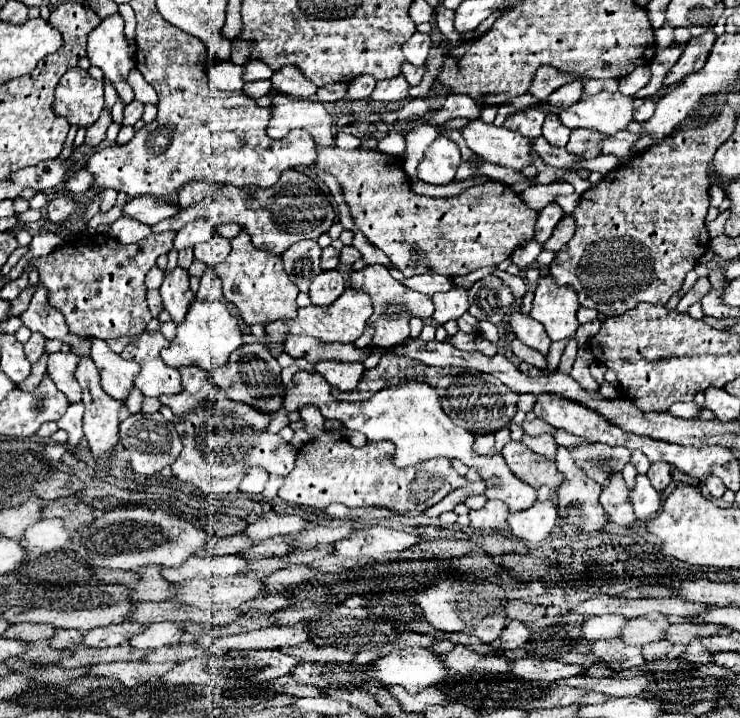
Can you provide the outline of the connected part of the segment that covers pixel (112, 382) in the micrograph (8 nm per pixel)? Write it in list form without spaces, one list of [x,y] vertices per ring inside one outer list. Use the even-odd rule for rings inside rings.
[[[93,339],[91,343],[93,343],[91,359],[99,369],[103,391],[109,397],[125,403],[125,399],[129,397],[129,391],[133,389],[135,375],[139,373],[139,365],[133,361],[125,361],[121,355],[113,353],[103,339]]]

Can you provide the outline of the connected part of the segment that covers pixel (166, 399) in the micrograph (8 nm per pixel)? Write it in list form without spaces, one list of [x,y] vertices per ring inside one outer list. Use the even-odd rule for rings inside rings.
[[[183,367],[179,369],[183,377],[183,391],[179,395],[163,395],[161,403],[167,405],[175,415],[183,417],[189,413],[195,413],[201,405],[215,403],[215,383],[211,383],[211,377],[199,369],[199,367]]]

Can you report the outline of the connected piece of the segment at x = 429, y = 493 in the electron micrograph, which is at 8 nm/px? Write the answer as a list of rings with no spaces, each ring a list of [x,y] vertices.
[[[325,431],[299,449],[295,469],[285,477],[279,497],[297,507],[325,509],[331,503],[341,503],[351,509],[385,507],[401,515],[417,515],[439,503],[447,493],[467,483],[457,475],[449,459],[435,459],[399,469],[391,463],[394,452],[395,445],[389,440],[353,447],[339,431]]]

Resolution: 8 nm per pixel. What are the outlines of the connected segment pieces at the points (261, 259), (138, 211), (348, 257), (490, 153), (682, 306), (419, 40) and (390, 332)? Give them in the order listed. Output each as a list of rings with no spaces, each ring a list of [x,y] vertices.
[[[241,231],[231,241],[231,245],[233,249],[227,259],[215,267],[215,273],[223,281],[225,301],[233,303],[239,309],[239,315],[247,325],[271,323],[277,319],[293,319],[297,315],[295,299],[299,295],[299,289],[289,281],[281,257],[255,249],[245,231]]]
[[[137,197],[125,205],[123,215],[137,219],[145,225],[155,225],[163,219],[177,215],[177,211],[179,211],[177,205],[165,203],[165,199],[161,199],[161,197]]]
[[[347,245],[347,247],[343,247],[343,251],[341,251],[341,255],[339,255],[339,261],[341,261],[343,265],[351,265],[351,263],[355,263],[359,257],[361,257],[361,253],[359,253],[353,245]]]
[[[475,119],[465,129],[461,129],[461,135],[465,137],[467,147],[481,155],[485,161],[517,171],[533,163],[533,139],[527,139],[505,127],[495,127]]]
[[[699,277],[697,279],[697,283],[689,289],[689,293],[679,301],[679,305],[677,305],[677,311],[681,311],[681,313],[685,313],[693,303],[697,303],[697,301],[701,301],[707,293],[709,293],[709,289],[711,289],[711,283],[709,283],[709,277]]]
[[[415,33],[403,43],[401,49],[403,49],[403,55],[409,63],[413,63],[415,67],[423,67],[427,53],[431,49],[431,37],[425,33]]]
[[[367,265],[361,271],[351,271],[349,287],[357,289],[357,291],[365,291],[371,297],[373,315],[369,317],[369,325],[373,325],[373,329],[375,329],[373,345],[383,347],[383,349],[393,347],[409,337],[409,319],[411,317],[429,319],[433,315],[433,309],[435,309],[431,297],[401,285],[397,279],[393,279],[389,275],[389,269],[385,265]]]

